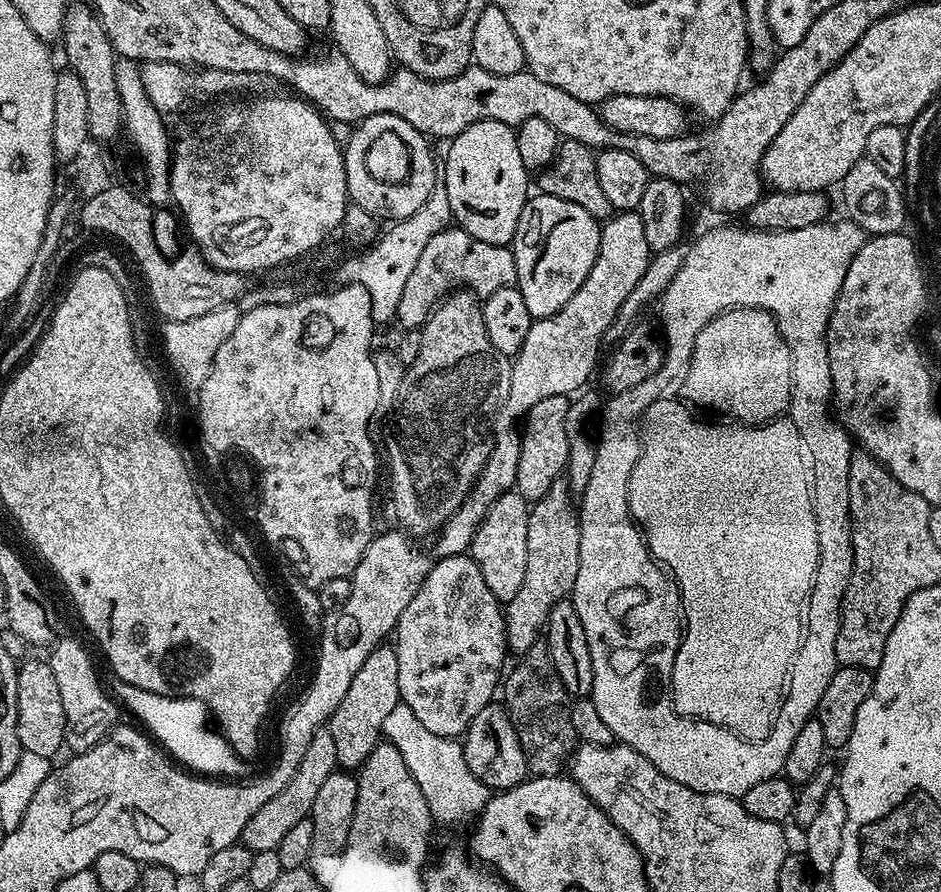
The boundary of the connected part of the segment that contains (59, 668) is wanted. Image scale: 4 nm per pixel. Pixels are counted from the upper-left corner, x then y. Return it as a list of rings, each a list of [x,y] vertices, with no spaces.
[[[57,639],[56,643],[51,645],[46,659],[50,670],[54,670],[54,678],[58,682],[58,691],[62,697],[62,710],[66,714],[64,743],[69,749],[72,747],[73,753],[90,750],[95,744],[100,743],[117,723],[117,705],[111,695],[108,697],[104,693],[104,688],[96,677],[96,668],[92,665],[92,660],[78,641]]]

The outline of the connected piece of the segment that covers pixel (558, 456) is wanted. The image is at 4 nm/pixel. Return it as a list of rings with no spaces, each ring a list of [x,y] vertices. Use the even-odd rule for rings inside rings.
[[[555,396],[530,406],[522,421],[522,455],[518,458],[518,478],[515,491],[525,500],[535,502],[554,486],[554,482],[565,475],[568,466],[570,442],[566,436],[566,414],[570,400],[567,396]]]

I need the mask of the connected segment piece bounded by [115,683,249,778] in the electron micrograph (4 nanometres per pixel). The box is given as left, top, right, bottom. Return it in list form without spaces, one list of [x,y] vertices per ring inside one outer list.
[[[117,683],[115,687],[118,700],[120,695],[119,703],[124,703],[141,720],[139,723],[147,729],[151,739],[185,769],[196,774],[207,774],[212,778],[244,778],[249,775],[249,765],[241,760],[240,755],[210,723],[208,707],[201,700],[183,696],[159,696],[129,684]]]

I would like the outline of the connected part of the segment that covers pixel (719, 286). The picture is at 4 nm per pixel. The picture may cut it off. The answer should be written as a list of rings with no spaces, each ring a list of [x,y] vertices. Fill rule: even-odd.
[[[841,218],[837,224],[828,223],[806,226],[802,230],[777,232],[767,232],[765,228],[751,226],[712,228],[709,232],[702,233],[692,245],[687,245],[682,266],[678,266],[678,274],[674,274],[674,282],[666,286],[664,295],[658,301],[660,324],[664,327],[662,366],[658,366],[658,370],[654,370],[650,378],[638,382],[638,386],[607,397],[602,408],[602,419],[598,424],[600,441],[594,470],[590,473],[586,490],[578,500],[578,578],[574,578],[570,599],[574,610],[578,610],[578,618],[582,618],[582,630],[586,630],[586,642],[590,646],[590,662],[594,666],[594,686],[590,698],[594,706],[598,706],[599,716],[606,721],[606,726],[610,726],[613,737],[619,743],[630,746],[638,754],[642,754],[642,758],[650,761],[659,772],[666,774],[666,778],[674,778],[674,782],[682,782],[682,786],[690,786],[690,790],[742,798],[746,790],[750,790],[758,782],[766,782],[766,778],[781,775],[786,754],[790,754],[790,746],[794,746],[794,738],[798,738],[802,726],[806,726],[806,722],[815,717],[818,702],[822,694],[826,694],[826,686],[830,686],[830,678],[834,678],[838,667],[836,647],[840,606],[844,602],[854,562],[848,489],[854,440],[848,429],[830,411],[828,319],[846,278],[846,270],[854,254],[858,254],[863,246],[866,234],[847,218]],[[729,308],[766,310],[775,318],[782,338],[788,342],[792,355],[792,397],[788,403],[787,415],[793,426],[800,431],[800,442],[804,445],[806,460],[810,465],[812,510],[816,519],[820,551],[812,593],[809,594],[806,605],[806,623],[800,649],[792,659],[790,694],[783,697],[772,732],[759,742],[749,742],[737,733],[705,720],[680,716],[672,707],[672,671],[682,639],[680,591],[671,575],[652,559],[643,531],[628,512],[628,483],[640,453],[642,417],[652,403],[671,393],[668,391],[671,388],[673,391],[686,378],[698,330],[702,330],[706,322]]]

